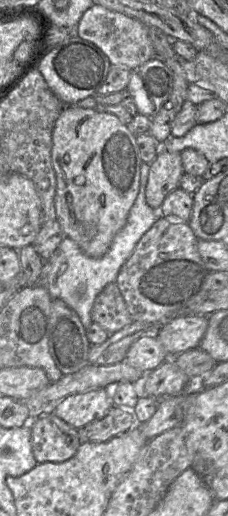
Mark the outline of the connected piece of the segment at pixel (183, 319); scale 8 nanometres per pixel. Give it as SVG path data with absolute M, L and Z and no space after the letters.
M205 315L178 316L164 323L155 333L169 358L198 348L209 318Z

